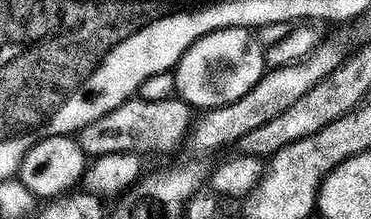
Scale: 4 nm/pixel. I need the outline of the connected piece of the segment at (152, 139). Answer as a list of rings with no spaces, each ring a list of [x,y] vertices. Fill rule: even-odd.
[[[134,98],[121,108],[107,113],[93,124],[87,125],[77,136],[84,154],[96,160],[115,154],[168,154],[177,153],[191,130],[190,107],[186,101],[170,98],[165,101],[146,102]]]

